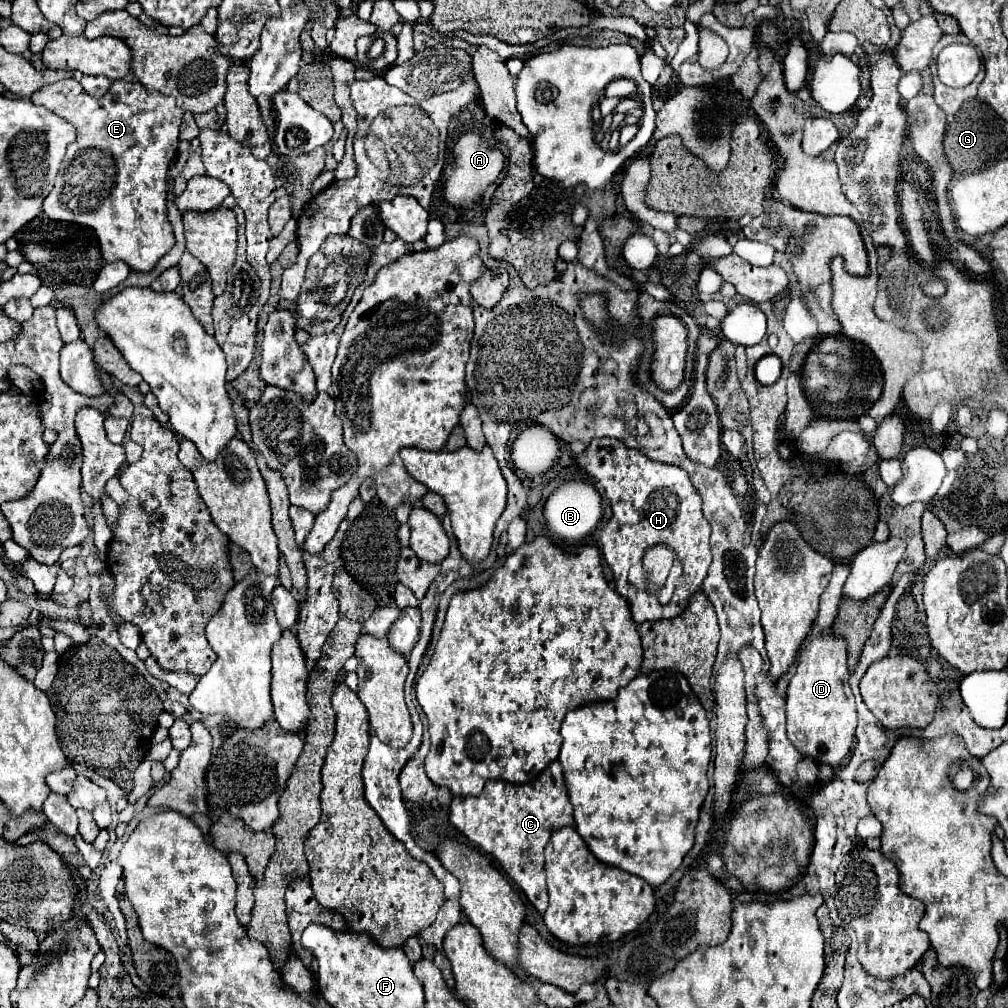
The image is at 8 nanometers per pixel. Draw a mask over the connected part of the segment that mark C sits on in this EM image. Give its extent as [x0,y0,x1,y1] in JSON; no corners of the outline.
[451,760,573,914]

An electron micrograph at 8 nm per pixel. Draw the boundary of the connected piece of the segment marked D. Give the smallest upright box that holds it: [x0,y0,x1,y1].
[787,634,857,766]

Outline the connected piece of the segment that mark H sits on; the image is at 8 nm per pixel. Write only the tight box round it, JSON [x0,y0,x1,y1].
[577,438,711,624]

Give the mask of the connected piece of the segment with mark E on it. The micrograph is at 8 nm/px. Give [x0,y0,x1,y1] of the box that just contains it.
[31,80,183,272]

